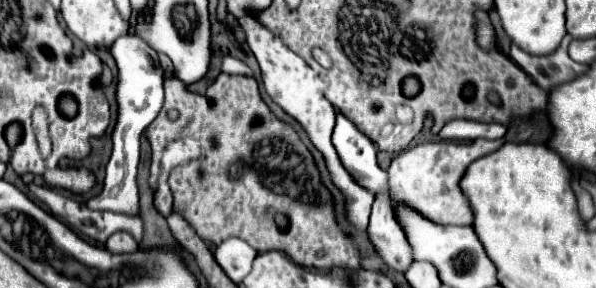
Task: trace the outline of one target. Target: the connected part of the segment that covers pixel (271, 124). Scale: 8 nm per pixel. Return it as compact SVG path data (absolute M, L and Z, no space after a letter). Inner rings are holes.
M219 73L215 83L207 87L205 95L187 91L187 85L177 77L165 79L165 103L157 119L147 127L145 133L147 141L151 143L153 163L149 173L149 187L155 191L157 175L159 175L159 161L163 149L169 141L181 137L197 137L207 151L207 167L205 167L205 185L203 193L189 195L189 209L181 203L173 205L173 213L179 213L203 241L211 241L213 245L221 245L221 241L239 237L247 241L259 253L263 251L281 251L293 263L303 267L315 269L331 269L331 267L359 267L359 251L353 241L339 229L333 217L331 195L319 183L319 171L315 169L313 157L307 147L301 143L297 133L283 121L279 121L269 107L263 103L257 81L247 75L227 75ZM171 109L179 111L179 119L171 121L167 113ZM275 213L281 213L287 219L287 227L279 227L275 221Z

